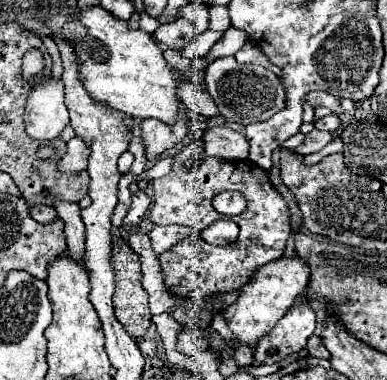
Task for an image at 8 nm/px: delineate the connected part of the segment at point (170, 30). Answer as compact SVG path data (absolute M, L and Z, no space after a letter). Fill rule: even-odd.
M177 18L173 22L167 22L167 24L161 24L161 28L153 34L159 42L167 44L169 48L181 52L191 40L197 38L195 34L195 28L191 26L191 22L187 18Z

